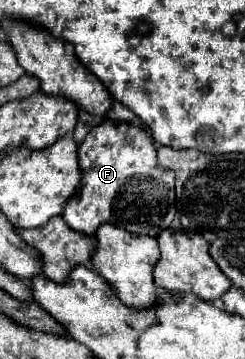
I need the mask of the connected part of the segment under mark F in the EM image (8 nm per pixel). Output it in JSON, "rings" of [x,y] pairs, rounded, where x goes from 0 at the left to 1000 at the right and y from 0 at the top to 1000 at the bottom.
{"rings":[[[424,331],[408,348],[376,354],[376,365],[351,376],[343,398],[318,415],[318,443],[343,471],[327,532],[318,532],[318,549],[286,554],[286,565],[269,571],[269,582],[253,593],[253,604],[302,643],[384,655],[416,616],[449,616],[457,627],[498,632],[531,649],[588,649],[588,655],[637,660],[645,643],[686,638],[702,627],[702,616],[718,604],[710,476],[645,460],[629,387],[604,359],[580,359],[580,354],[514,343],[514,337]]]}

